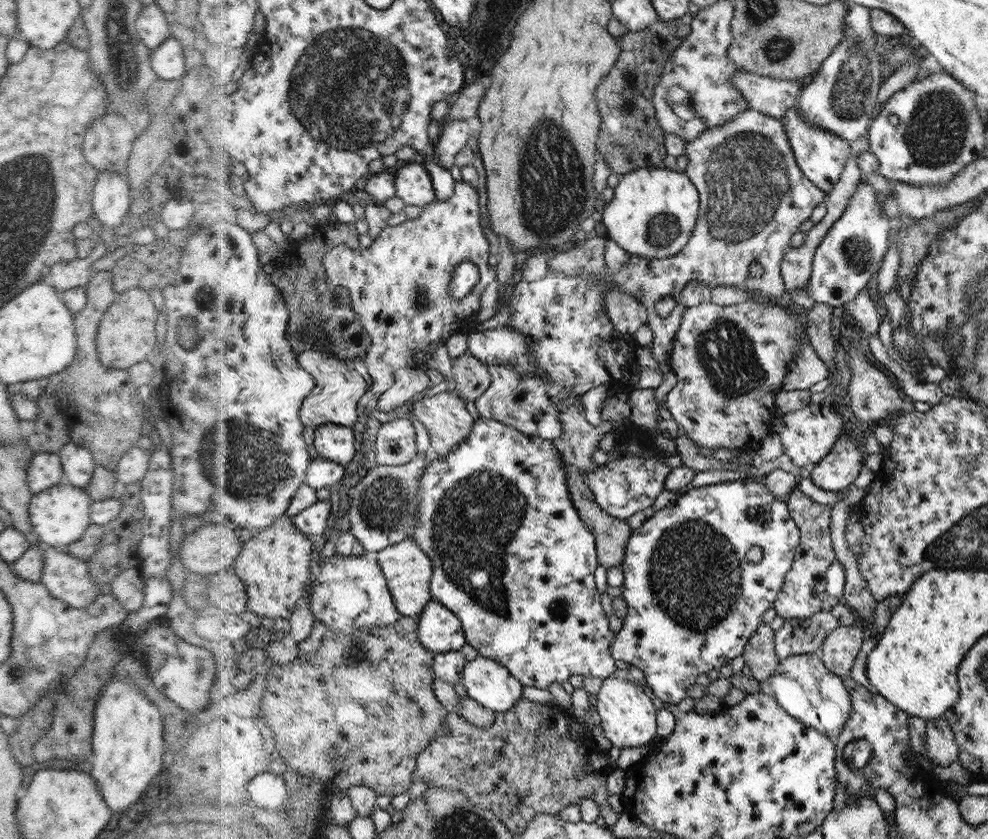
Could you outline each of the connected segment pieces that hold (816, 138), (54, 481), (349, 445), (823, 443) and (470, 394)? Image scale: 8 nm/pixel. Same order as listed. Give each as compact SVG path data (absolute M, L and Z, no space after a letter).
M796 105L792 106L781 118L786 124L795 158L803 169L803 173L816 186L830 192L836 184L839 184L840 177L847 168L847 162L852 154L851 142L840 138L834 131L824 130L822 126L810 126L808 122L804 122L804 116L800 114Z
M36 453L28 462L28 487L38 494L65 481L59 453Z
M330 424L319 427L315 445L320 456L344 466L356 458L356 434L350 426Z
M826 401L822 404L811 404L809 402L806 407L800 410L780 416L780 420L782 424L779 434L781 443L784 452L790 456L796 469L801 467L812 468L822 461L834 448L834 442L840 436L845 421L838 416L834 405L830 406Z
M470 354L460 355L453 359L456 392L464 401L476 401L491 385L492 378L486 364Z

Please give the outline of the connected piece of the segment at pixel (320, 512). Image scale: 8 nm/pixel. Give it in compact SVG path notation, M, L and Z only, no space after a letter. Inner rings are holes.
M330 500L318 501L295 516L295 523L300 527L300 531L304 531L312 541L319 541L328 526L330 526L330 516L334 514L334 506Z

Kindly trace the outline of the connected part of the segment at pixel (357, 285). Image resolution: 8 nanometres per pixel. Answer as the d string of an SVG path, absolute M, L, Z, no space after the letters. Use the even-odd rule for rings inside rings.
M457 181L456 193L452 195L451 199L448 199L448 201L438 200L433 202L431 205L424 208L423 213L417 219L408 219L406 222L400 223L395 227L386 227L386 229L382 231L382 234L375 239L374 244L372 244L370 248L355 250L345 243L340 243L326 253L323 262L327 275L327 284L340 286L350 290L352 306L354 306L356 313L360 314L364 327L367 328L368 333L374 340L374 343L372 343L372 350L369 350L368 354L364 358L367 363L367 367L370 369L370 373L374 375L374 385L370 386L370 392L368 392L364 403L378 393L382 393L382 398L382 396L396 384L396 381L400 380L400 378L396 378L396 370L398 370L398 368L404 368L404 366L418 366L416 362L417 350L428 350L431 348L433 349L436 346L443 346L450 336L454 335L458 331L464 331L464 322L466 322L466 318L468 318L472 312L476 312L476 310L480 308L480 302L478 302L478 300L480 300L480 296L482 296L484 288L486 288L486 286L488 286L494 278L497 278L497 273L494 271L494 268L490 268L490 266L488 266L488 258L490 258L490 244L488 244L486 236L484 236L484 228L480 226L480 224L482 224L482 218L480 218L480 206L478 206L478 200L480 200L480 196L478 196L476 188L472 188L472 186L470 186L470 184L466 181ZM466 262L472 263L473 266L477 268L479 271L479 281L477 282L477 285L473 287L473 290L467 296L464 296L464 299L460 300L458 304L456 304L456 310L459 312L459 315L457 315L459 320L446 320L446 291L449 291L450 296L454 297L454 295L451 294L451 282L454 278L456 268L460 266L460 264Z

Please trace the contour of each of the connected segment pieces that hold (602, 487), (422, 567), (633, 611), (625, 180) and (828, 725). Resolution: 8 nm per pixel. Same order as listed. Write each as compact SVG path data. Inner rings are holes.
M612 450L608 454L610 459L606 465L598 466L594 471L583 472L600 506L609 515L623 521L640 510L646 511L646 508L652 508L656 496L666 489L670 468L658 462L648 462L644 457L632 458L628 456L628 452L620 452L618 456L618 452Z
M406 539L401 544L384 549L375 554L387 574L391 591L395 595L396 605L403 616L419 617L434 599L432 583L435 573L435 562L431 555L414 539Z
M748 476L744 480L732 480L717 484L706 485L703 487L693 487L683 490L678 498L672 501L667 507L649 513L649 517L644 523L634 529L631 539L627 543L627 552L623 560L624 581L621 597L626 601L628 613L623 618L623 625L616 633L615 641L612 642L612 658L615 660L624 660L629 665L636 666L645 674L649 690L663 704L675 705L687 697L688 688L696 683L699 674L707 673L709 670L720 670L722 666L728 666L732 658L740 656L751 640L752 633L756 632L762 624L764 612L772 606L776 600L778 592L782 590L786 572L790 570L794 548L800 544L800 532L794 520L788 514L786 508L786 499L772 494L771 489L764 483L759 482L756 478ZM751 546L760 546L763 548L763 558L758 563L752 563L746 558L746 552Z
M648 166L619 176L612 200L608 204L602 204L598 217L606 226L607 236L616 241L626 252L652 260L672 257L686 246L700 211L698 188L686 173L680 173L665 166Z
M806 653L779 659L778 666L769 680L779 705L789 715L804 723L804 726L814 727L833 739L843 732L852 712L851 693L846 682L842 682L842 677L827 669L819 654Z

